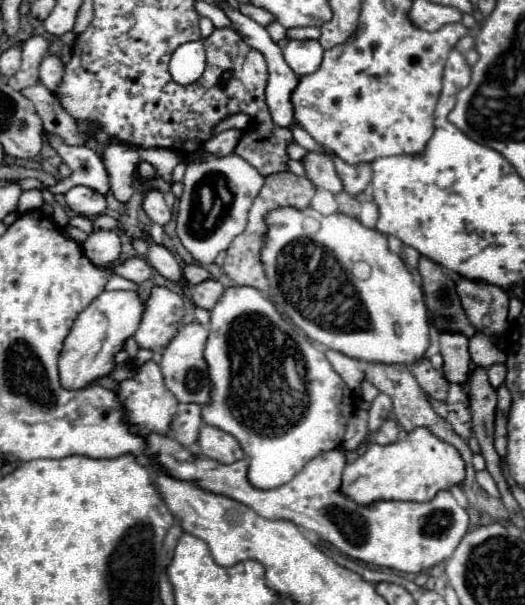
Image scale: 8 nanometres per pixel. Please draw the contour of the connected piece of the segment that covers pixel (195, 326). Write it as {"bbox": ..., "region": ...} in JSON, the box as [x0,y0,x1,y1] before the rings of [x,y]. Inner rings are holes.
{"bbox":[159,321,211,405],"region":[[[193,321],[189,325],[183,325],[163,351],[163,359],[159,365],[165,377],[165,385],[177,397],[179,403],[199,403],[199,405],[211,403],[211,381],[209,381],[207,361],[203,357],[207,335],[209,331],[201,323]]]}

